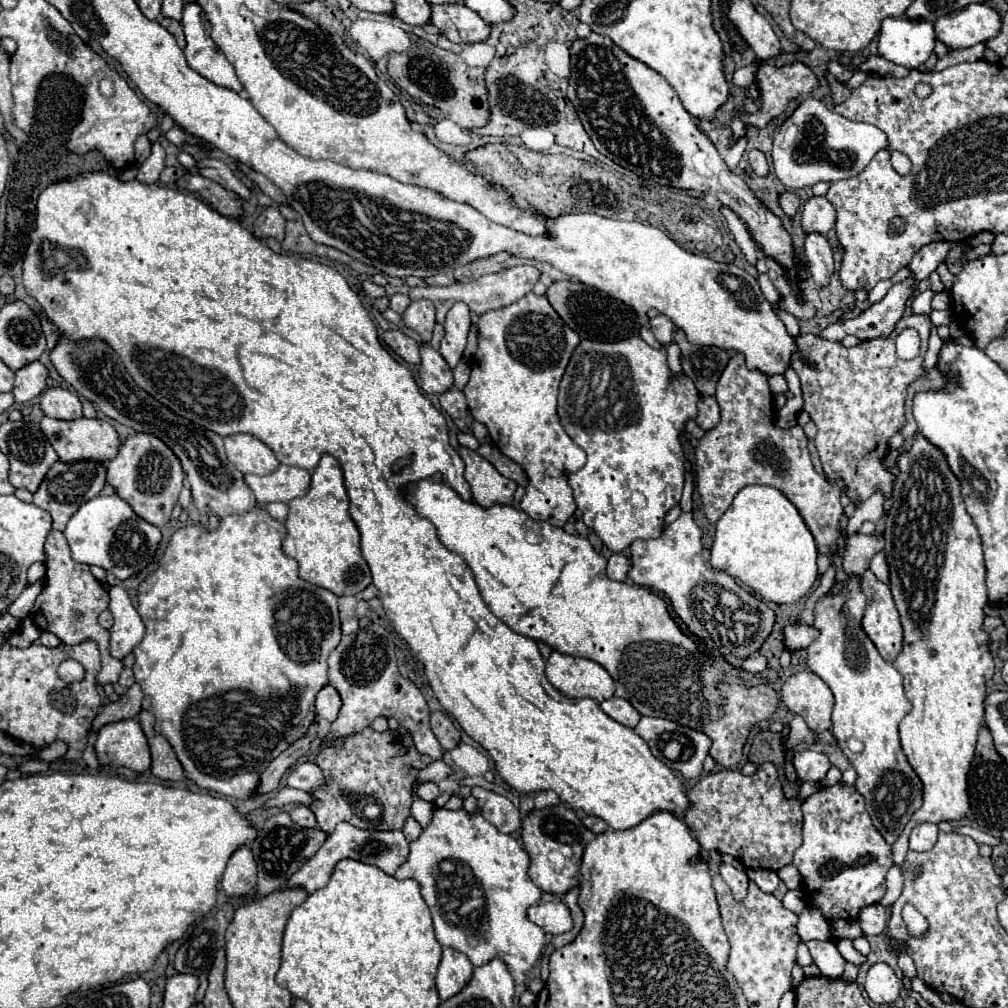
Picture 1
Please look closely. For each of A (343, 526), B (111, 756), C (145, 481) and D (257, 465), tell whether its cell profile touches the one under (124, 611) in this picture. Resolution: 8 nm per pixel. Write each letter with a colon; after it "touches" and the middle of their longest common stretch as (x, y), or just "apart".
A: apart
B: apart
C: apart
D: apart

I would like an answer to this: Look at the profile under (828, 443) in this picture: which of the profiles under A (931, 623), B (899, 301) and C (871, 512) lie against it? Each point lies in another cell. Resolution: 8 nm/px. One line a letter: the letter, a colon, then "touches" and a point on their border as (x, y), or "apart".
A: touches (892, 496)
B: touches (887, 333)
C: touches (882, 502)

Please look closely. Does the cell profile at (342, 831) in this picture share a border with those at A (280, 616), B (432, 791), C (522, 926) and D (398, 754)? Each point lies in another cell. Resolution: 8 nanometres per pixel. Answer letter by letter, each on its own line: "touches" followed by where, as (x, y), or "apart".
A: apart
B: apart
C: touches (406, 858)
D: touches (363, 829)

